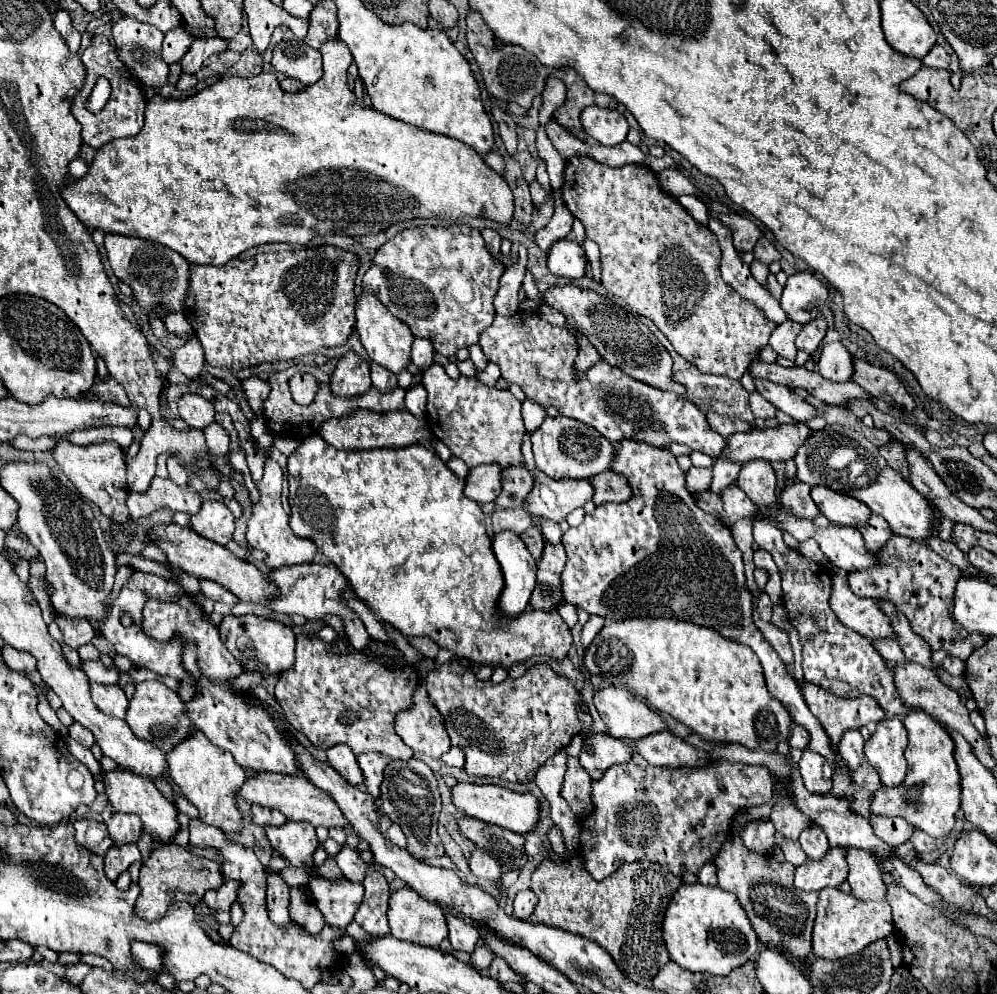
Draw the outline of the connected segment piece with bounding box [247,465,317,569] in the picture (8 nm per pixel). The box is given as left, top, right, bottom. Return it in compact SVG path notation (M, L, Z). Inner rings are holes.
M278 466L270 468L270 472L264 472L263 478L259 482L259 491L261 491L261 499L253 505L253 517L247 523L247 543L253 549L259 549L265 553L265 565L269 569L279 569L283 565L303 565L307 561L311 561L317 553L317 547L313 541L297 537L291 527L289 527L289 515L283 511L281 507L281 497L283 483L283 471Z

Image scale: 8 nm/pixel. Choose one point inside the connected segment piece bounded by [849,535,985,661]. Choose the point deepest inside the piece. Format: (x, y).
(921, 584)

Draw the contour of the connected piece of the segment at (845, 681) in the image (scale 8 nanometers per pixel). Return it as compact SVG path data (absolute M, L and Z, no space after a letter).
M759 519L753 523L753 537L761 549L767 549L783 579L783 607L787 611L789 623L797 629L801 645L803 645L803 673L805 681L813 683L837 697L859 697L869 695L873 697L879 707L887 715L907 715L911 707L907 707L895 689L893 681L893 667L877 653L873 643L859 635L857 631L845 627L829 607L829 593L831 593L831 575L829 569L809 561L799 551L789 549L783 543L781 531L769 523L767 519Z

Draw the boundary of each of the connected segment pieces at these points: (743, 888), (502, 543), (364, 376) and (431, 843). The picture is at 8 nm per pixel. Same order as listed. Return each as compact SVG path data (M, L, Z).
M731 837L725 841L715 857L719 887L737 895L741 907L745 909L753 929L759 939L775 949L789 949L793 957L805 959L811 951L811 931L815 921L817 893L805 893L795 889L793 871L795 867L787 861L777 861L771 855L751 853L745 849L741 837Z
M501 531L493 535L491 549L501 565L505 577L505 589L499 597L499 609L505 613L507 619L517 617L525 611L531 591L535 589L535 559L531 557L529 549L519 535L513 531Z
M353 351L345 353L331 375L331 393L337 397L357 397L369 391L369 387L369 363Z
M391 761L385 767L381 783L381 799L379 805L385 811L385 815L391 819L391 823L401 825L405 837L407 837L407 851L415 859L429 859L443 855L443 843L437 835L437 819L441 813L441 795L437 789L437 777L435 773L421 761Z

